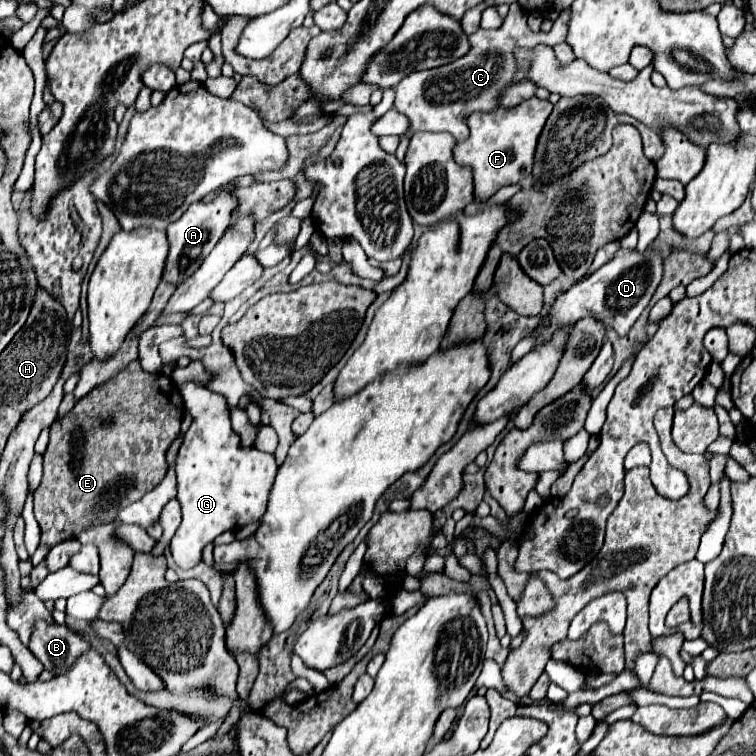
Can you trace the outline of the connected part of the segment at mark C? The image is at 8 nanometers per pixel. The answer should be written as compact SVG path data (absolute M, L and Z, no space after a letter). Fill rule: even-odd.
M512 3L508 17L498 29L478 29L476 33L468 35L470 53L466 57L456 59L438 69L414 71L406 75L396 85L396 101L394 101L394 107L410 119L410 127L406 135L412 137L418 131L432 131L432 133L446 131L452 133L458 141L466 141L470 137L470 129L466 123L468 115L474 111L496 111L500 107L502 93L512 85L514 75L518 71L518 61L514 51L534 49L534 45L538 43L556 45L564 41L568 31L568 21L570 21L570 7L562 9L552 31L532 33L526 25L526 11L518 3Z

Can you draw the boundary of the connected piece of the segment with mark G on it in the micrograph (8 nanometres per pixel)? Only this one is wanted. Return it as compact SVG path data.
M184 383L178 389L186 401L192 425L176 457L182 523L172 537L170 551L178 567L192 569L200 563L202 549L218 535L260 521L278 463L272 453L240 445L240 437L230 427L230 407L224 395L198 383Z

